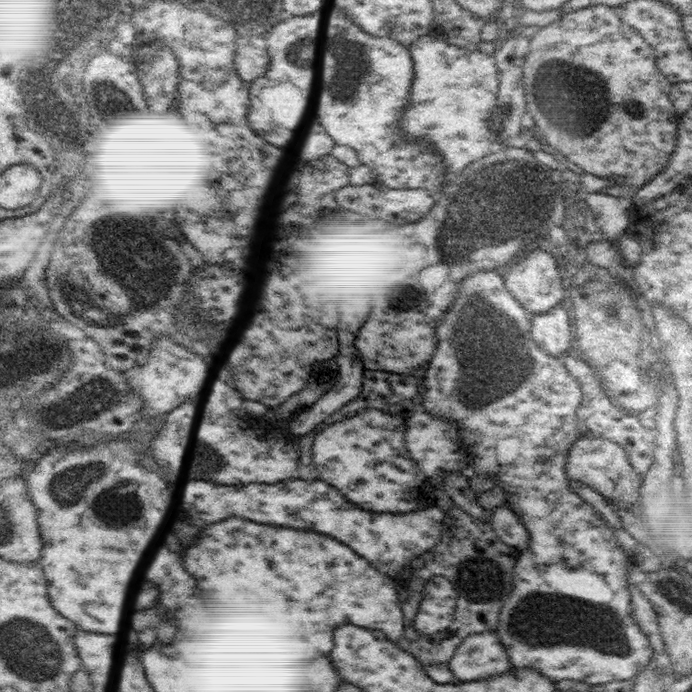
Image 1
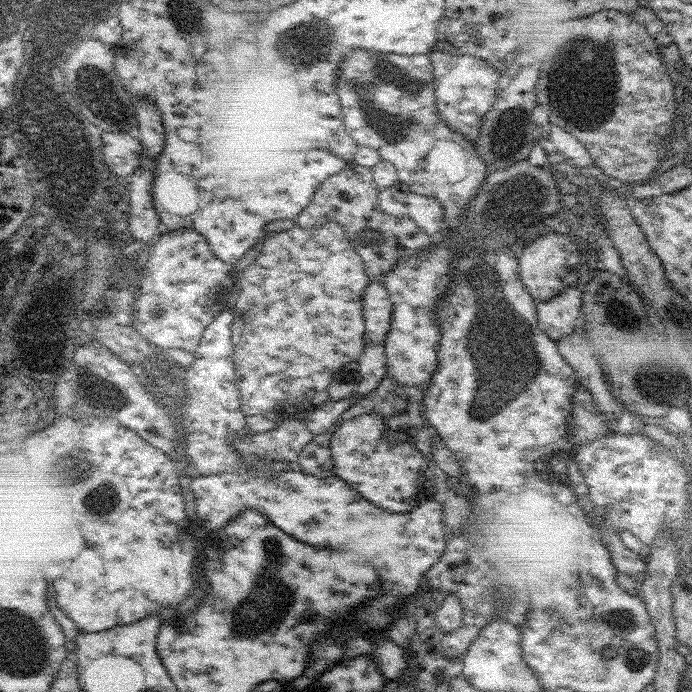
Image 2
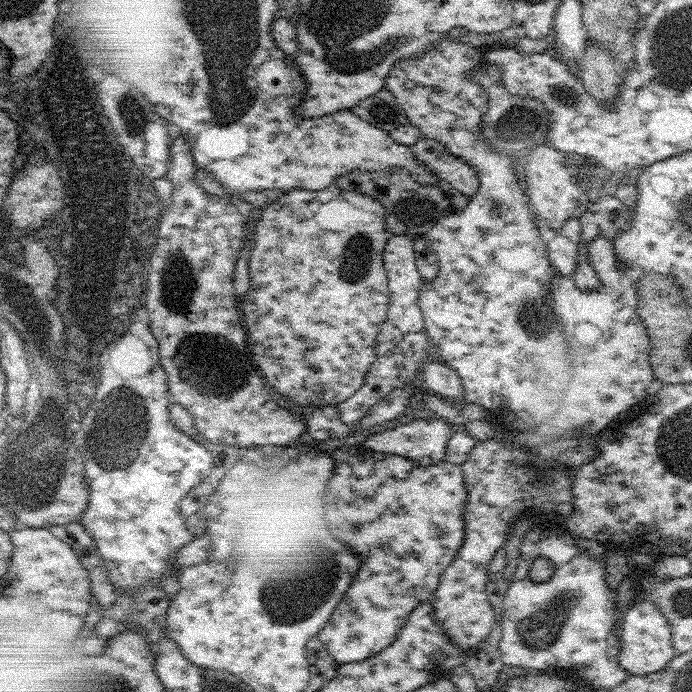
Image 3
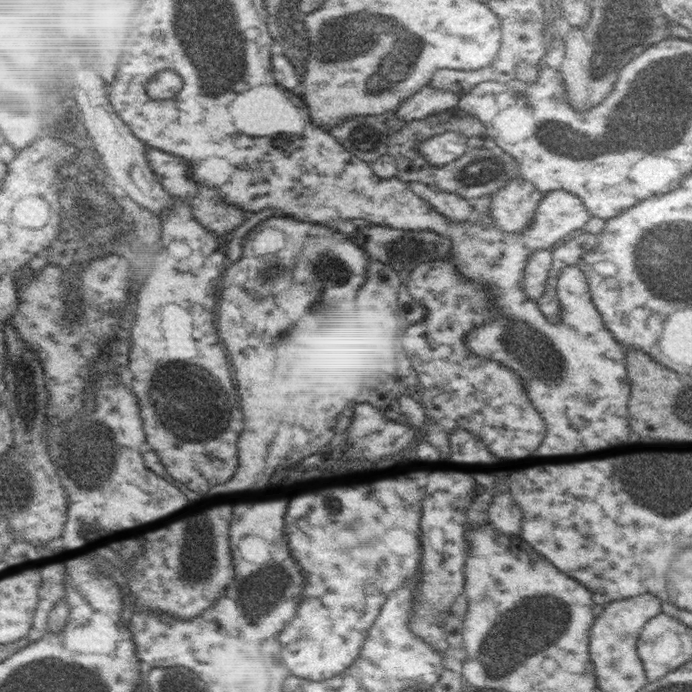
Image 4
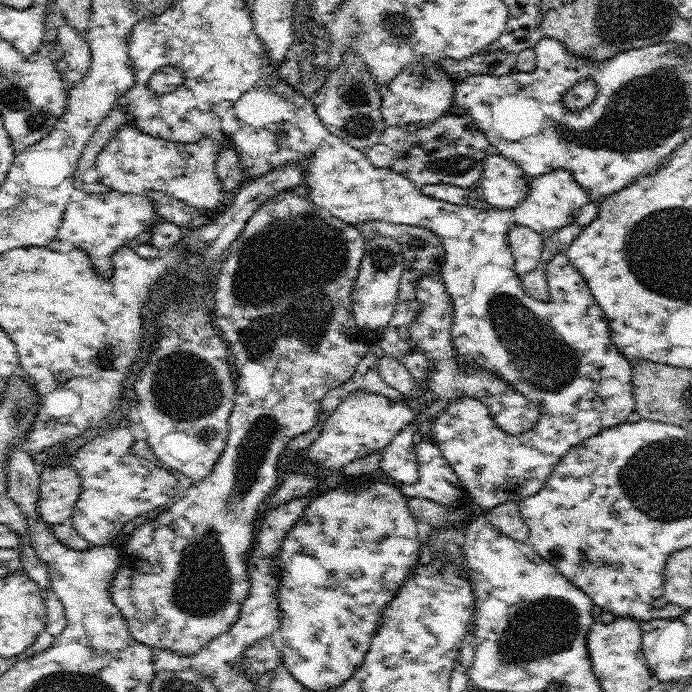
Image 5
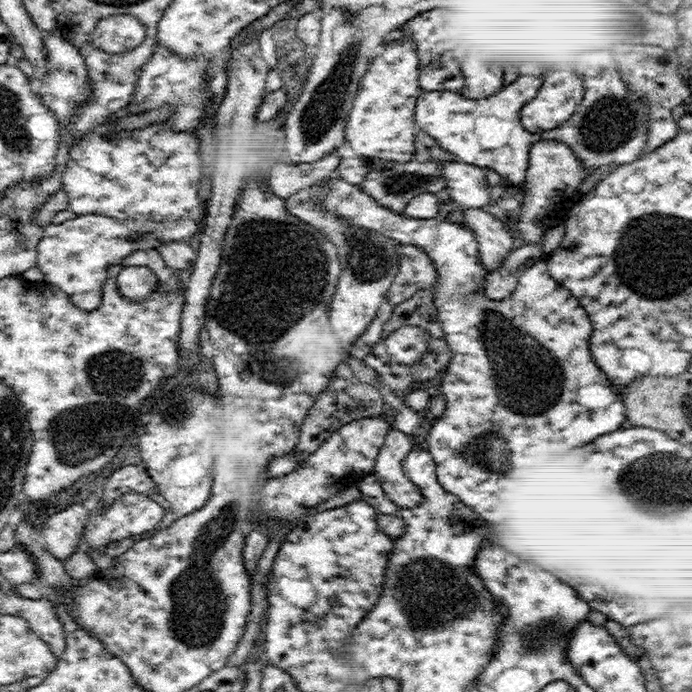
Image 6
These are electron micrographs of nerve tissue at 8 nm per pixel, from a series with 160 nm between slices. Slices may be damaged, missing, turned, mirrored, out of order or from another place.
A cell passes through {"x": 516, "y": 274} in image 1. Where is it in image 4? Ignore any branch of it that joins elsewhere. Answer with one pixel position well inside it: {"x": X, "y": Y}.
{"x": 514, "y": 207}

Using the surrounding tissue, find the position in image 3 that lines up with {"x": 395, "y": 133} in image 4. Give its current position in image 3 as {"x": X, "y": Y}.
{"x": 411, "y": 98}

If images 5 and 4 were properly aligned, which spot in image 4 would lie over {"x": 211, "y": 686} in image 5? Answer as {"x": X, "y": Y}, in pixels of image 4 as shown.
{"x": 208, "y": 675}

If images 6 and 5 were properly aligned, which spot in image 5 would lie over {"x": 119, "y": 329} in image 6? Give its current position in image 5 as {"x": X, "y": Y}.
{"x": 137, "y": 302}

